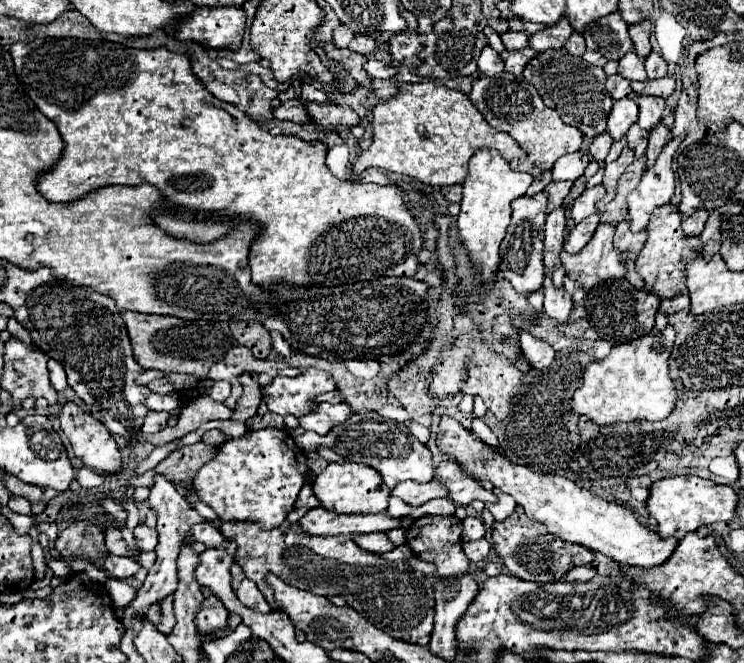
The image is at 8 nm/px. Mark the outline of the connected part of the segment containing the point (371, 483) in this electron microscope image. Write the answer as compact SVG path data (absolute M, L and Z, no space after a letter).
M355 462L329 464L315 478L313 494L325 510L337 514L377 514L377 512L385 512L389 504L389 488L383 484L381 474L377 474L377 470L365 464L355 464Z

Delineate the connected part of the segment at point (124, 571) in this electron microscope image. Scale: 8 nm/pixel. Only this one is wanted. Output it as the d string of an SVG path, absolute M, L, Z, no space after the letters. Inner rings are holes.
M109 554L105 558L103 568L107 570L109 576L129 578L129 576L133 576L139 570L139 564L133 558L129 558L129 556L113 556L113 554Z

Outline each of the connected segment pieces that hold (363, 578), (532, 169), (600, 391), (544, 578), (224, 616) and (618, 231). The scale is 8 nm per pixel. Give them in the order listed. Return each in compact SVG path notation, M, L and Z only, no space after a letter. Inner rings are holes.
M213 520L227 540L237 542L237 560L245 576L261 586L265 574L275 574L283 582L321 596L345 596L347 604L363 614L389 636L427 646L433 630L433 580L415 574L403 560L387 562L373 552L361 550L347 536L311 536L299 524L283 522L273 530L261 530L253 522Z
M503 72L493 78L479 76L473 82L473 90L471 90L469 98L475 104L475 108L483 114L483 118L487 120L489 126L493 126L495 130L507 132L513 140L519 142L521 148L525 148L525 158L521 160L521 170L529 172L533 178L551 170L553 164L561 156L581 150L583 134L577 128L565 124L555 110L547 108L543 104L541 96L537 94L537 90L533 88L533 84L529 84L523 78L517 78L509 72Z
M667 326L663 332L637 338L629 344L613 346L613 350L607 358L587 364L583 384L577 388L577 392L573 394L573 400L571 400L573 414L587 416L591 422L595 422L599 426L631 422L631 420L663 420L663 418L667 418L675 406L675 396L677 396L675 386L667 374L667 358L671 354L669 350L673 348L673 340L675 340L675 330L671 326Z
M521 506L515 508L515 512L505 518L503 522L493 524L493 544L497 554L503 558L503 566L509 570L509 574L521 578L521 580L531 580L531 582L553 582L559 580L569 568L589 564L593 560L591 550L579 546L579 544L569 544L563 542L561 538L549 534L545 526L539 522L531 522Z
M205 590L205 600L201 602L201 612L197 614L195 618L195 624L197 624L197 630L207 638L207 640L215 640L215 632L217 630L227 630L229 628L229 612L225 610L225 606L221 604L221 600L211 594L209 590Z
M623 220L623 222L615 228L613 244L615 244L617 252L621 252L621 254L625 254L625 252L635 252L635 254L639 254L641 248L643 248L643 244L645 244L645 238L647 238L645 230L641 230L641 232L631 232L631 230L629 230L629 222Z

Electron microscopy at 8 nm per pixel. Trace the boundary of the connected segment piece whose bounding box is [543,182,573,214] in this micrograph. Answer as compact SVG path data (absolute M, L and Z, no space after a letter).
M551 182L549 186L545 186L545 194L547 194L547 198L549 198L549 204L547 204L547 210L545 210L545 214L549 214L549 212L553 212L557 206L561 206L561 202L563 202L563 198L567 196L567 192L571 190L571 186L573 186L573 182Z

